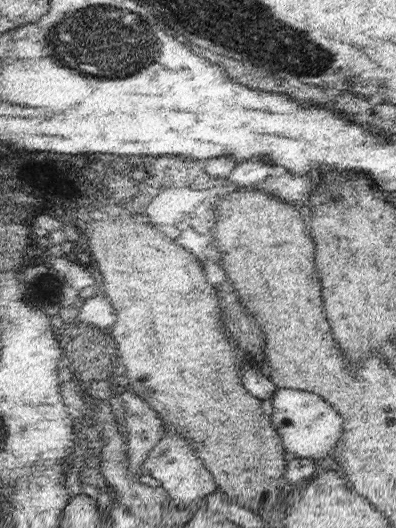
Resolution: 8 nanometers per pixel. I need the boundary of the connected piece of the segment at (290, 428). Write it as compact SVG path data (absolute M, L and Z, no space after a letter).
M280 386L274 397L272 417L284 439L288 456L317 461L325 459L327 455L334 455L337 444L345 433L345 418L332 402L320 394L285 386Z

